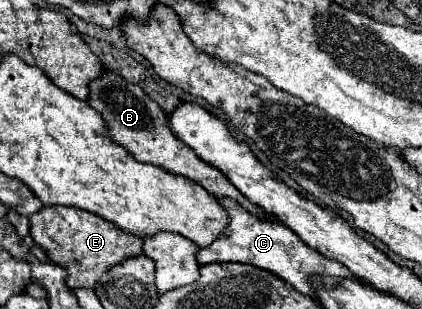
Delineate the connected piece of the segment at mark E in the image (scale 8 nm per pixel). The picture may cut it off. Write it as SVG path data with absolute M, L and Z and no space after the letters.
M44 206L30 218L30 234L34 242L46 250L52 262L68 268L66 284L70 288L94 290L100 276L106 274L112 266L142 254L142 240L138 236L120 230L98 214L76 208Z

